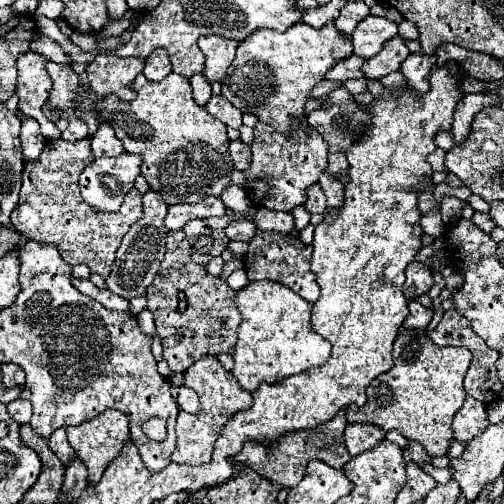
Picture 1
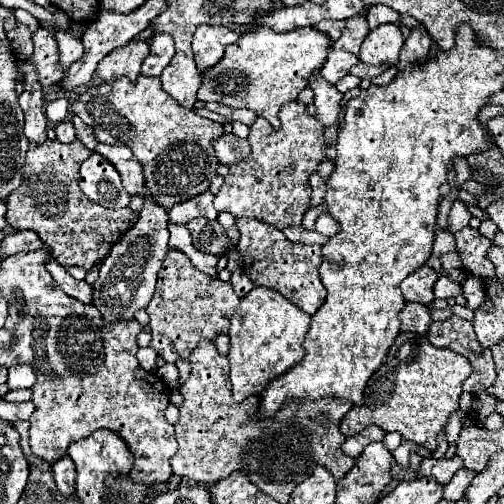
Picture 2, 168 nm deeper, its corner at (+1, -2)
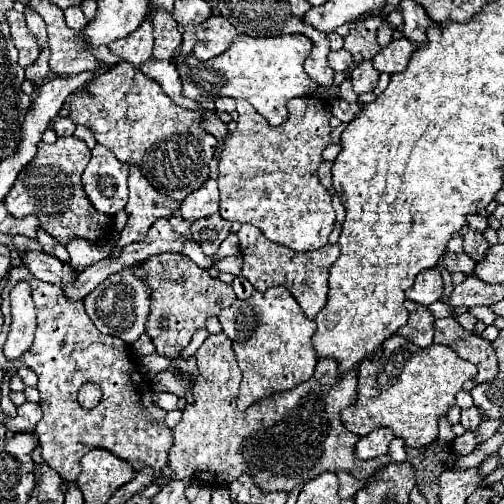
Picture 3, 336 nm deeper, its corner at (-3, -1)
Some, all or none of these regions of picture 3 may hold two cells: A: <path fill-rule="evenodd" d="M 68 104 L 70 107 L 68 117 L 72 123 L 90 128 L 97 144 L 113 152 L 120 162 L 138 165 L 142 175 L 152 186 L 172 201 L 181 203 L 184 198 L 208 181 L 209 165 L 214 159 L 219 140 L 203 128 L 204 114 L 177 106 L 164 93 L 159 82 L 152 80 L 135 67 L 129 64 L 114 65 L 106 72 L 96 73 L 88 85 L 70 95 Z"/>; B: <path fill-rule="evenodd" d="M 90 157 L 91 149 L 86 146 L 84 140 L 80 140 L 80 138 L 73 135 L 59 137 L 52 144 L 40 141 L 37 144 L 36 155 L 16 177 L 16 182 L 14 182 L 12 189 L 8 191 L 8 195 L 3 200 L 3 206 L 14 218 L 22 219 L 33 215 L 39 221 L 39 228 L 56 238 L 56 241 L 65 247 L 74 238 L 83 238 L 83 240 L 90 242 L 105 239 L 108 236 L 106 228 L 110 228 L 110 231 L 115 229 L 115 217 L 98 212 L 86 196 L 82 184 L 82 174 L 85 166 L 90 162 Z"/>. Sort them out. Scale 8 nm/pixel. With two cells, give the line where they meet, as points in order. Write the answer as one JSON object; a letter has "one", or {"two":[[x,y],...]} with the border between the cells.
{"A":"one","B":"one"}

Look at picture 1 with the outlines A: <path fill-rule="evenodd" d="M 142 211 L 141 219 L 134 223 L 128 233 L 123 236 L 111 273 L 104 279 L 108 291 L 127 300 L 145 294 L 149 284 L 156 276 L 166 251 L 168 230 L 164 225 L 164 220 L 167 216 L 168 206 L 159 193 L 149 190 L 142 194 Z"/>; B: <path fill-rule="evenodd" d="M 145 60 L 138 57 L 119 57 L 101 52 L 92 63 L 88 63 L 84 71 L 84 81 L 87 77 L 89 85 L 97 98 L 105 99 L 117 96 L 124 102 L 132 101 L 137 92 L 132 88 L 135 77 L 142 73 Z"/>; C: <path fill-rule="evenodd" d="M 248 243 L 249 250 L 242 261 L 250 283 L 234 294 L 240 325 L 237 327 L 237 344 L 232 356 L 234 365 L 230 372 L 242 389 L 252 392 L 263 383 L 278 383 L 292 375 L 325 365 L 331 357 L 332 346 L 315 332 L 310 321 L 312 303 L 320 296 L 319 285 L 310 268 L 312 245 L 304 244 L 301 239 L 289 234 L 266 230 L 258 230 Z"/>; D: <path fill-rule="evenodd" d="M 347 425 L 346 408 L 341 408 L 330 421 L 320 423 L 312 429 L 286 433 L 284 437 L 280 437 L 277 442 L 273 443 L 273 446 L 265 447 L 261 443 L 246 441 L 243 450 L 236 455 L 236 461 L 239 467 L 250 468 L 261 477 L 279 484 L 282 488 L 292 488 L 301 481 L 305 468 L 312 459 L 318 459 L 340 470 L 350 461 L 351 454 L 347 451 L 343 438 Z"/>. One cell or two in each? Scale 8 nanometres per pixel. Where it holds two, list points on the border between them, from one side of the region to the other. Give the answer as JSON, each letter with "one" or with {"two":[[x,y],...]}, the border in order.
{"A":"one","B":"one","C":{"two":[[250,281],[270,279],[281,282],[311,304]]},"D":"one"}

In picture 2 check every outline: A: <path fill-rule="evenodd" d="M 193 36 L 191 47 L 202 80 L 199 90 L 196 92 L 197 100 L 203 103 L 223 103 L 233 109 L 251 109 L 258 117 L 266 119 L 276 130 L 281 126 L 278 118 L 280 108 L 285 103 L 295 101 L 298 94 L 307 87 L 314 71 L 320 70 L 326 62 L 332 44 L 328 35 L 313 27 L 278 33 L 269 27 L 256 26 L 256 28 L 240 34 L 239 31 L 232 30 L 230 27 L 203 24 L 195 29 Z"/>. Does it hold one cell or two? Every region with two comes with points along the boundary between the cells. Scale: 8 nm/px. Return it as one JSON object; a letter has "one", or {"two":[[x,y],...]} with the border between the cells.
{"A":{"two":[[240,34],[214,65],[201,72]]}}

